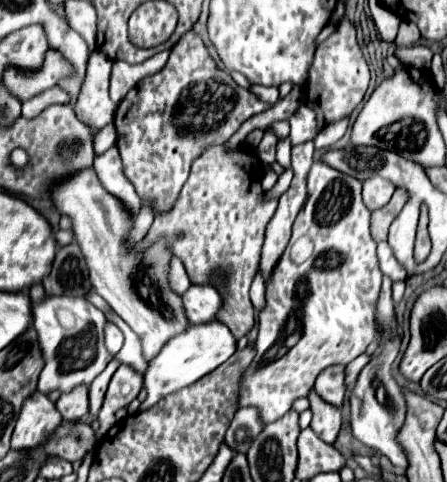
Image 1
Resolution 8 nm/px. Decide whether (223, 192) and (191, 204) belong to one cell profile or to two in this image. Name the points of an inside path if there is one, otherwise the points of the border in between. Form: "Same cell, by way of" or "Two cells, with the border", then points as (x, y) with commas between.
Same cell, by way of (207, 199)

